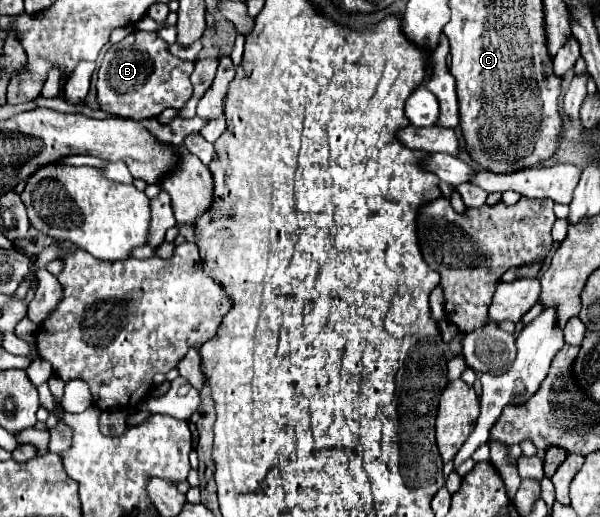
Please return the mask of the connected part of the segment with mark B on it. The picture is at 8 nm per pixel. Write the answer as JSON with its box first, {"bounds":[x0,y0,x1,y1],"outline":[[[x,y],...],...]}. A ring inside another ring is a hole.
{"bounds":[98,32,194,120],"outline":[[[132,32],[118,44],[112,44],[102,60],[102,66],[98,70],[98,102],[104,110],[132,120],[158,116],[166,108],[184,108],[186,102],[192,98],[192,70],[194,62],[172,56],[168,52],[168,44],[162,38],[158,38],[156,32]]]}

